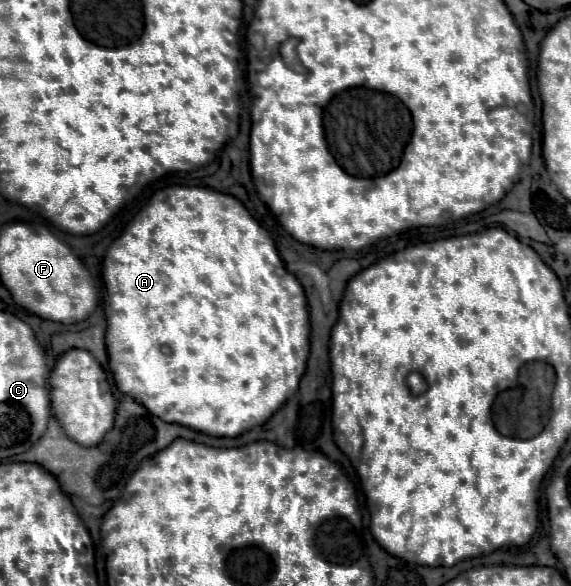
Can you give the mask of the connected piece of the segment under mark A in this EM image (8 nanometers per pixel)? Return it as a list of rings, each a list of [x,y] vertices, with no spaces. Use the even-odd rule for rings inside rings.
[[[171,185],[156,191],[119,239],[115,239],[113,245],[107,249],[102,271],[105,285],[104,310],[107,319],[105,343],[109,353],[109,369],[119,391],[143,403],[147,409],[151,409],[151,413],[155,413],[155,417],[215,437],[237,437],[243,431],[249,431],[255,425],[265,423],[286,403],[292,396],[290,394],[297,390],[306,371],[310,350],[309,313],[305,293],[297,277],[285,271],[271,235],[259,225],[259,221],[255,221],[249,215],[243,203],[233,195],[219,193],[209,187],[187,185]]]

